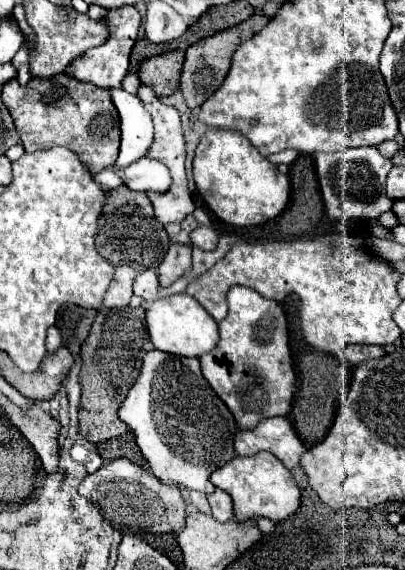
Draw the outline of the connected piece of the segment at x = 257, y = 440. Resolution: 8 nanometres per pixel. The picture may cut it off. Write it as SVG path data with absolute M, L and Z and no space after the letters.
M277 416L261 420L255 430L239 432L235 436L235 450L239 456L253 456L267 450L291 470L299 464L299 458L307 452L307 446L297 436L291 422L285 416Z

